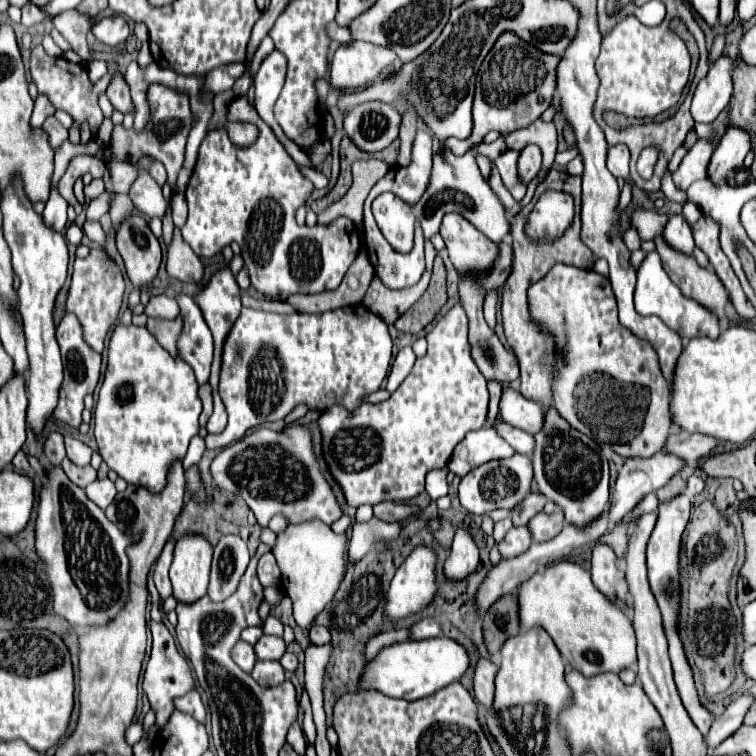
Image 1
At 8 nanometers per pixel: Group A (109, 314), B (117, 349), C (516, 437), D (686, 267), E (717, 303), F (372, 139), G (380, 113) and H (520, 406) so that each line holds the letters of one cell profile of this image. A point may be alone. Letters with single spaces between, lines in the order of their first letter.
A
B
C
D E
F G
H

